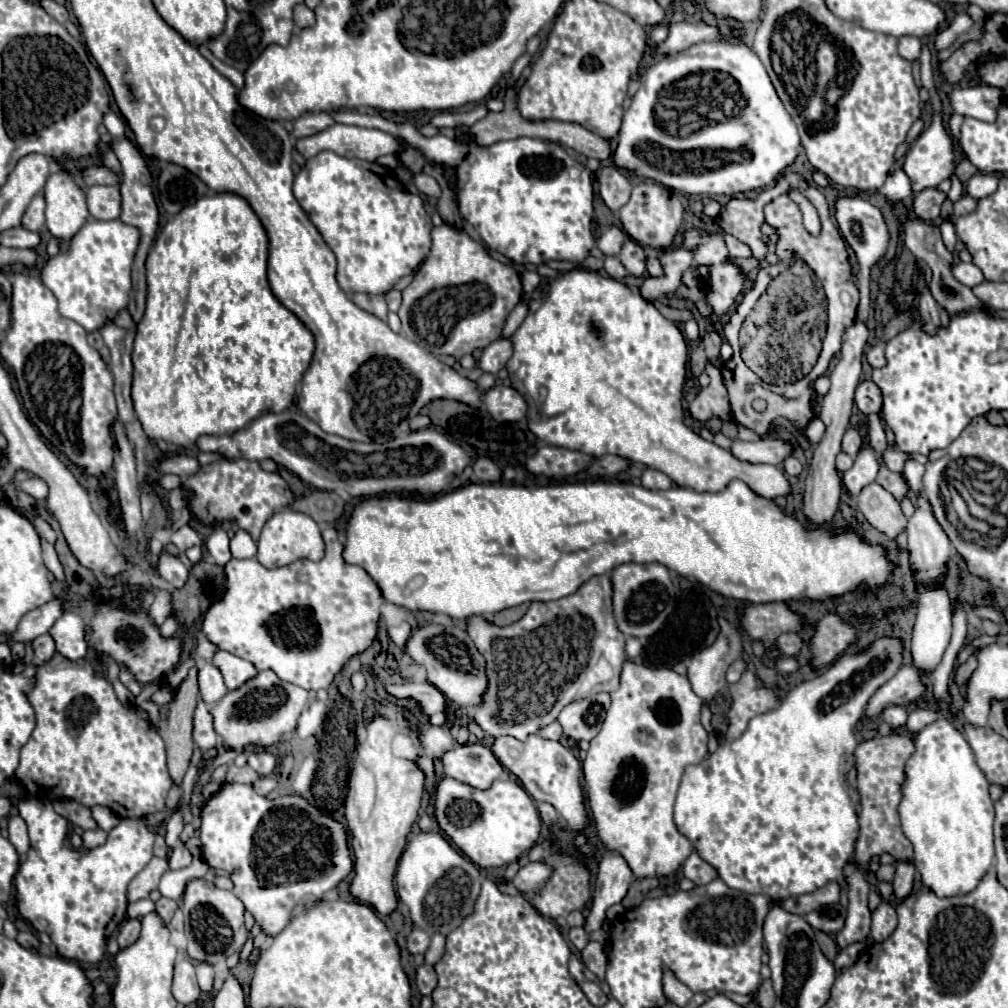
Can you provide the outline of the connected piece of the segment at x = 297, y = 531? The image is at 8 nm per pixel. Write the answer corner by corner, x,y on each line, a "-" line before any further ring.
284,508
284,510
276,510
266,520
258,538
258,562
262,566
276,568
276,566
288,566
302,558
320,560
322,556
324,556
324,540
322,540
318,524
310,516

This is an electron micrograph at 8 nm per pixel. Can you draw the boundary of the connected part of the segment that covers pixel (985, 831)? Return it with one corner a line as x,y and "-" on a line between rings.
940,718
920,730
914,742
916,752
906,762
906,784
902,788
904,798
900,802
902,832
914,846
914,864
926,888
936,892
936,896
968,894
994,866
994,804
988,796
988,780
980,772
964,734
956,730
948,718

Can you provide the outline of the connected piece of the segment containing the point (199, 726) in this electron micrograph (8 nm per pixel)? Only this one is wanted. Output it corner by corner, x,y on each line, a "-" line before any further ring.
198,702
196,712
194,712
194,730
192,730
194,744
200,750
210,750
218,744
218,736
212,728
212,716
208,714
208,708
204,702

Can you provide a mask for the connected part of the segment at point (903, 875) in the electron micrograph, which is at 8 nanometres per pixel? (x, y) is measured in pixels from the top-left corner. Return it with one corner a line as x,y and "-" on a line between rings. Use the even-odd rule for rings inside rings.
898,862
896,864
896,878
892,882
894,896
898,900
904,900
912,892
912,880
914,880
914,864
912,862

